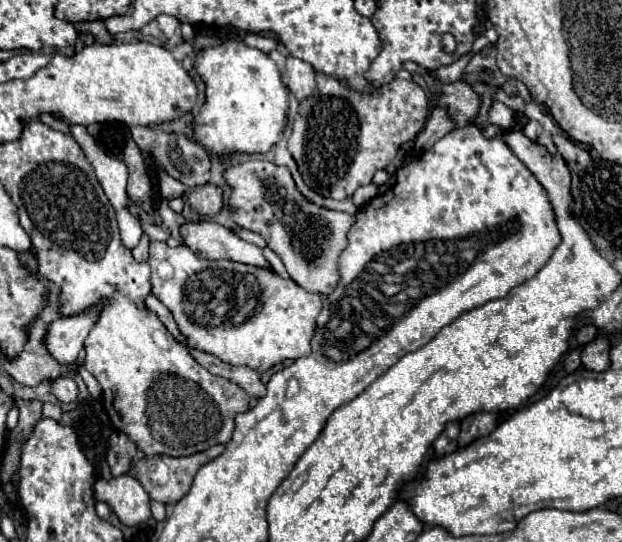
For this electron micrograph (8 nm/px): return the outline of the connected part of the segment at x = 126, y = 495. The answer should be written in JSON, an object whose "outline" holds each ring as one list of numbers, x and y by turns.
{"outline":[[132,475,114,477,110,481,98,479,94,483,96,501,106,501,118,519,128,525,140,525,150,519,150,495]]}

